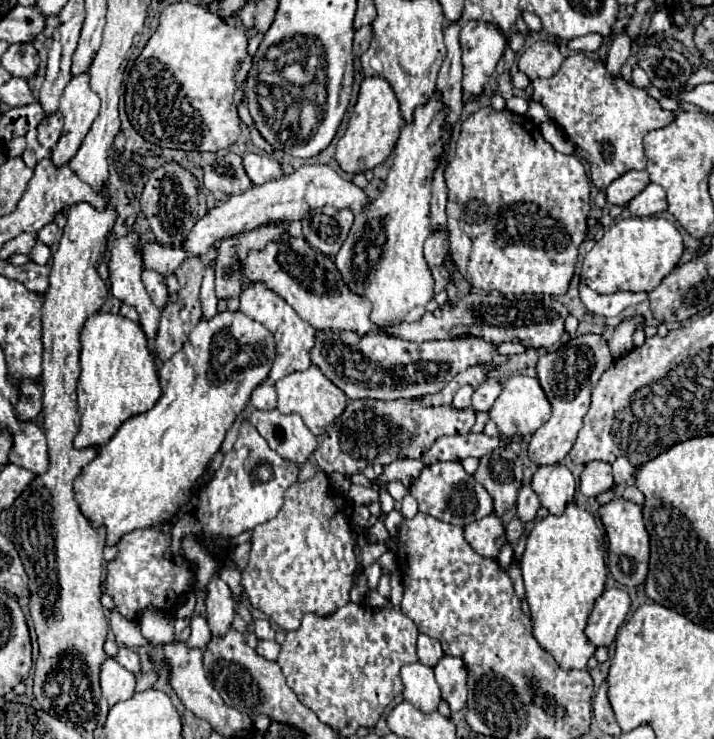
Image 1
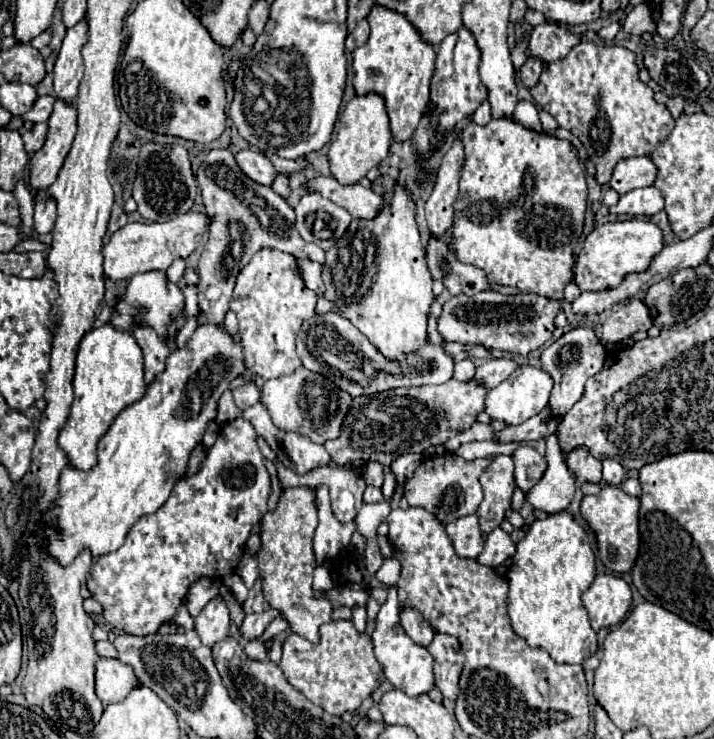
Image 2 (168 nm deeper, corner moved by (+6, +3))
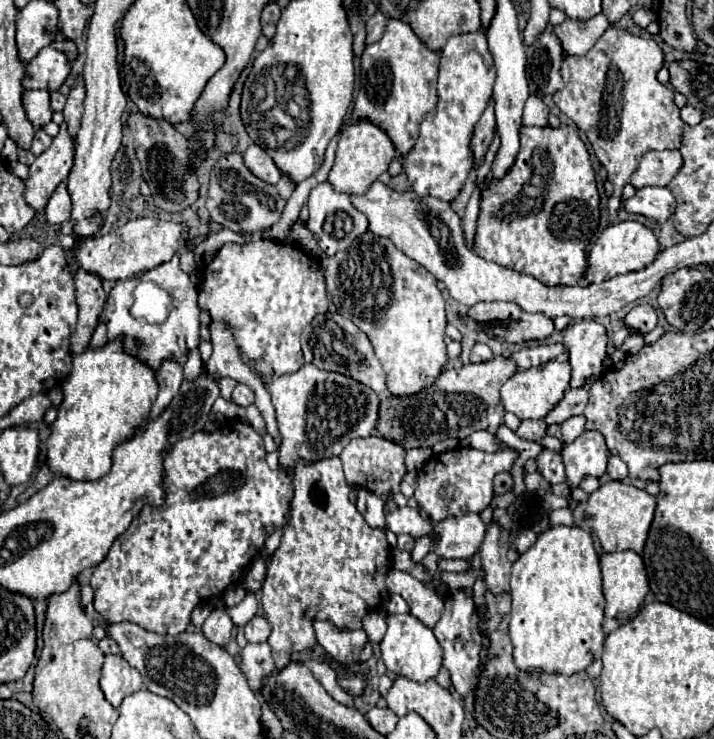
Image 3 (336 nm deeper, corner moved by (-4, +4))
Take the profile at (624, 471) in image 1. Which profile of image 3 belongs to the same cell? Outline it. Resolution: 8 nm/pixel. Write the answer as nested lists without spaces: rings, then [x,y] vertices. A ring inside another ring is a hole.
[[[610,457],[608,459],[608,475],[610,479],[618,479],[624,481],[628,477],[628,467],[620,457]]]

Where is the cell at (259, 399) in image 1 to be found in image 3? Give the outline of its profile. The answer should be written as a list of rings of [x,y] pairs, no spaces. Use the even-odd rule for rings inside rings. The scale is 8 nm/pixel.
[[[238,383],[238,385],[236,385],[236,389],[234,389],[234,393],[232,393],[232,401],[234,401],[236,405],[248,407],[248,405],[252,405],[252,403],[254,403],[254,391],[252,391],[250,387],[246,387],[246,385]]]

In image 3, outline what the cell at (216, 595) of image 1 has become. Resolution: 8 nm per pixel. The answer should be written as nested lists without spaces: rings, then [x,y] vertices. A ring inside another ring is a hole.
[[[214,609],[210,613],[210,617],[204,621],[202,625],[202,633],[206,639],[210,639],[212,643],[226,647],[230,643],[230,633],[232,633],[232,617],[224,611],[224,609]]]

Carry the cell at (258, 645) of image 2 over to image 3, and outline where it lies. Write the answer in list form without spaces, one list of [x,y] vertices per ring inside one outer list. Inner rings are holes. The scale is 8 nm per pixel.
[[[248,643],[240,651],[240,669],[244,671],[248,685],[256,691],[262,685],[262,679],[270,675],[276,667],[272,661],[272,651],[268,643]]]

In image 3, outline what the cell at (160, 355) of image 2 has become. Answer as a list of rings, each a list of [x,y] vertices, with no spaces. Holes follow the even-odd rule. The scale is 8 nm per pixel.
[[[164,359],[160,369],[156,371],[156,379],[158,379],[158,397],[156,401],[152,403],[152,411],[150,415],[152,417],[158,417],[172,401],[172,397],[178,393],[180,389],[180,383],[184,381],[184,373],[182,373],[182,365],[174,359]]]

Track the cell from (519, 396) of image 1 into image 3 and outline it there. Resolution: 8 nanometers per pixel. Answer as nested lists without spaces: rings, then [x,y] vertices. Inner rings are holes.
[[[548,361],[542,367],[532,367],[512,375],[500,389],[500,399],[506,411],[514,413],[518,419],[544,419],[548,411],[564,397],[570,383],[568,361]]]

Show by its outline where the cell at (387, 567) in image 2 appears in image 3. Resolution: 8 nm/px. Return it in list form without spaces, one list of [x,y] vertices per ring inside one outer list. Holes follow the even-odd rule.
[[[468,513],[464,517],[450,517],[436,523],[438,541],[418,539],[410,557],[414,563],[420,563],[428,551],[436,551],[444,559],[470,559],[480,551],[484,525],[480,515]]]

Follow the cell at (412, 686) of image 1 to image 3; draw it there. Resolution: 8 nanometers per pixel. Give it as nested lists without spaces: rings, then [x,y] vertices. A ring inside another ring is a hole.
[[[410,613],[388,615],[386,625],[388,625],[386,635],[380,641],[380,653],[386,669],[416,683],[426,683],[428,679],[434,679],[442,667],[442,647],[438,645],[434,633]]]

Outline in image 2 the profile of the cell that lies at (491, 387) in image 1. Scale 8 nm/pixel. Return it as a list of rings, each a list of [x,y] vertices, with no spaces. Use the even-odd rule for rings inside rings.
[[[490,358],[476,370],[474,378],[482,380],[486,388],[494,388],[502,380],[506,380],[516,368],[518,368],[518,362],[512,358]]]

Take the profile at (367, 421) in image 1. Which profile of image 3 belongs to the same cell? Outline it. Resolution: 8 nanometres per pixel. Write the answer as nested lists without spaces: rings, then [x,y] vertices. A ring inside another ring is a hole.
[[[494,357],[486,363],[470,363],[460,369],[444,369],[434,385],[424,387],[416,395],[380,397],[380,419],[376,431],[382,439],[400,443],[406,451],[418,447],[434,447],[444,439],[466,439],[474,431],[498,431],[504,421],[504,407],[500,403],[500,387],[516,373],[516,365],[506,357]]]

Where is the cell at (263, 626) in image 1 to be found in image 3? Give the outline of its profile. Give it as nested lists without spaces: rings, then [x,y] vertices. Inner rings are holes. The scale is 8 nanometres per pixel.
[[[252,617],[248,623],[246,623],[246,639],[248,643],[262,643],[266,641],[270,635],[270,623],[266,617]]]

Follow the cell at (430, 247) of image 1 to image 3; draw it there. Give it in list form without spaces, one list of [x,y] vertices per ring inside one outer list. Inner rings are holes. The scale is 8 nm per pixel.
[[[490,103],[486,107],[486,111],[482,113],[480,121],[476,123],[474,131],[472,131],[472,139],[470,139],[470,147],[472,147],[472,155],[474,155],[474,167],[480,165],[480,161],[484,159],[484,153],[494,137],[494,127],[496,127],[496,121],[494,121],[494,103]]]

